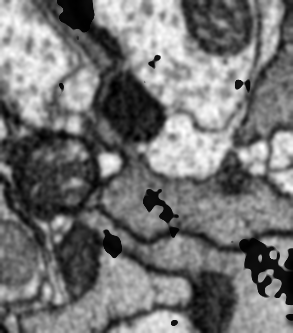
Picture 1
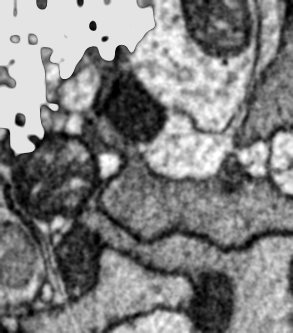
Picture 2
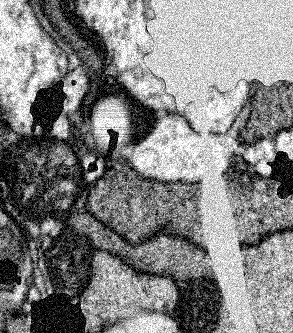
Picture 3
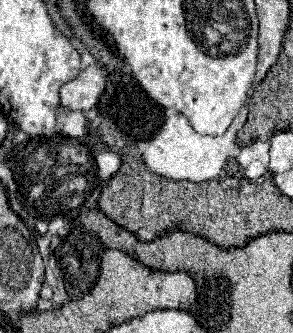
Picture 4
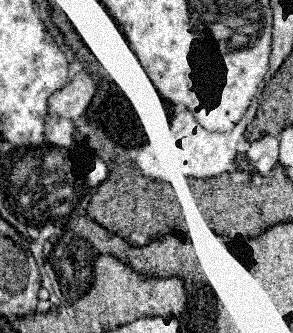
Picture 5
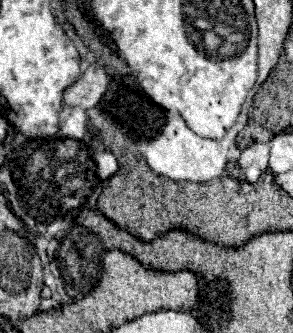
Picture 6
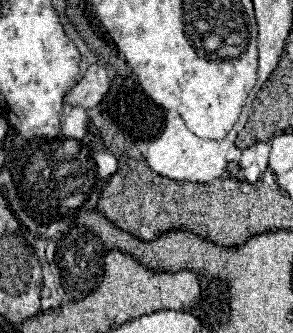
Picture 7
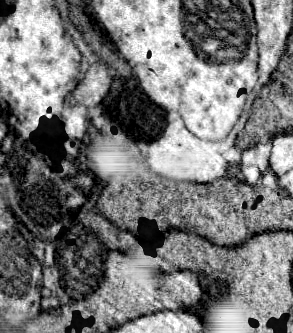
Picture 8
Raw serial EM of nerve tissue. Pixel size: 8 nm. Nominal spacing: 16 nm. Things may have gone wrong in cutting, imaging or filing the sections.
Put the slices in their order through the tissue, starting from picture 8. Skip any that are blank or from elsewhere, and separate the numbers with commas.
8, 7, 6, 5, 4, 3, 2, 1

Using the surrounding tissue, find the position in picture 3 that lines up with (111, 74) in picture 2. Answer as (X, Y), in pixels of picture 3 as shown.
(97, 77)

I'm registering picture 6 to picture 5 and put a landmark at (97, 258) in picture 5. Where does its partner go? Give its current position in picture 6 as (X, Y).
(105, 253)

